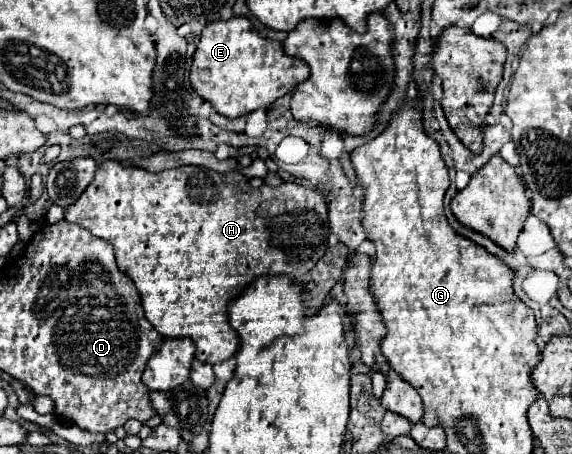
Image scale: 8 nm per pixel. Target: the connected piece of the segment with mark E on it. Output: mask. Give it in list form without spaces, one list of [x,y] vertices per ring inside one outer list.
[[[244,16],[209,23],[201,33],[191,65],[193,91],[209,101],[219,115],[229,119],[271,107],[279,97],[307,81],[307,75],[307,63],[299,63],[299,59],[289,57],[279,41],[261,37]]]

